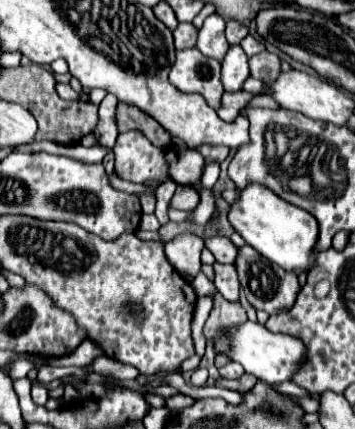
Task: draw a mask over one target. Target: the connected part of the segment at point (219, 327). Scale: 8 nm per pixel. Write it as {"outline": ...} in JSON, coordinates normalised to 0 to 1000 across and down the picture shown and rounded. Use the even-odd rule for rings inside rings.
{"outline":[[[611,685],[600,695],[600,723],[577,751],[577,788],[589,797],[606,797],[623,788],[623,779],[634,779],[639,765],[673,760],[679,751],[696,751],[690,718],[673,704],[645,704],[623,695],[623,685]]]}

